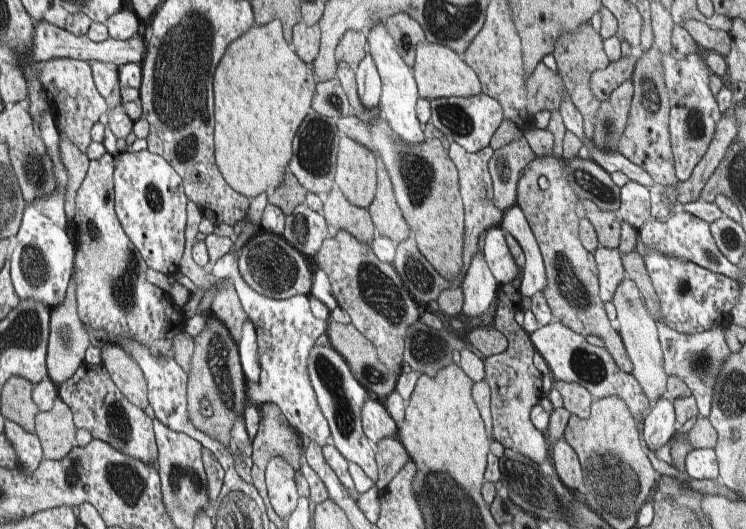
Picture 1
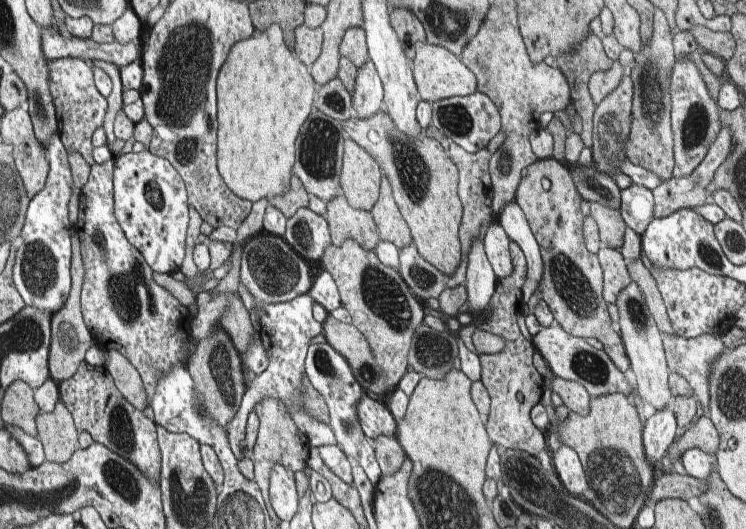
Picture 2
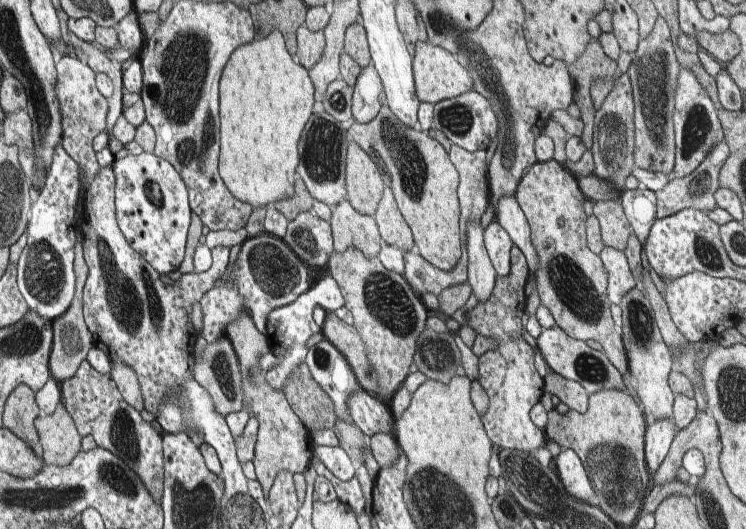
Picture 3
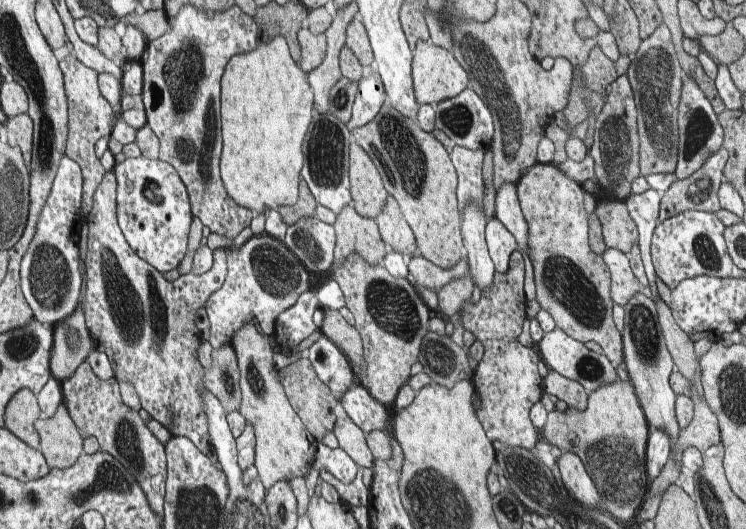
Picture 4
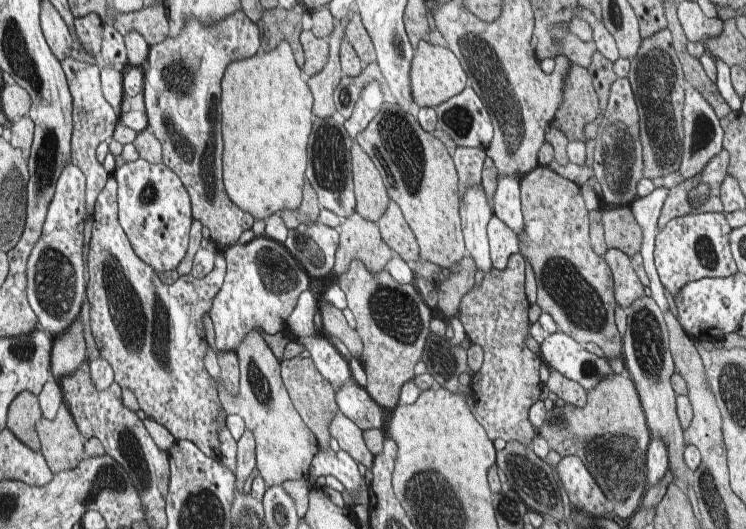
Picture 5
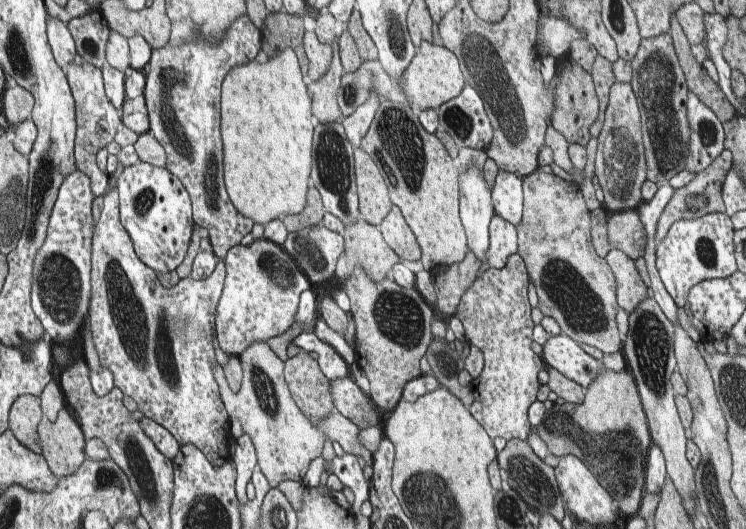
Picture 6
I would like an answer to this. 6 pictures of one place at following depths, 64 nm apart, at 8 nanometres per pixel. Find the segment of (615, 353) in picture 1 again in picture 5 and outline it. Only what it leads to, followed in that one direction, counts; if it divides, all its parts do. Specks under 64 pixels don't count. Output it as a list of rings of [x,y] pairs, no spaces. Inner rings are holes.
[[[539,165],[529,175],[521,178],[522,209],[525,212],[525,230],[520,236],[522,255],[534,269],[538,285],[537,304],[544,313],[550,314],[557,328],[568,333],[582,345],[597,344],[607,360],[623,357],[622,336],[614,324],[613,272],[605,258],[596,253],[592,246],[588,224],[589,212],[585,208],[580,188],[570,180],[562,178],[549,166]]]

